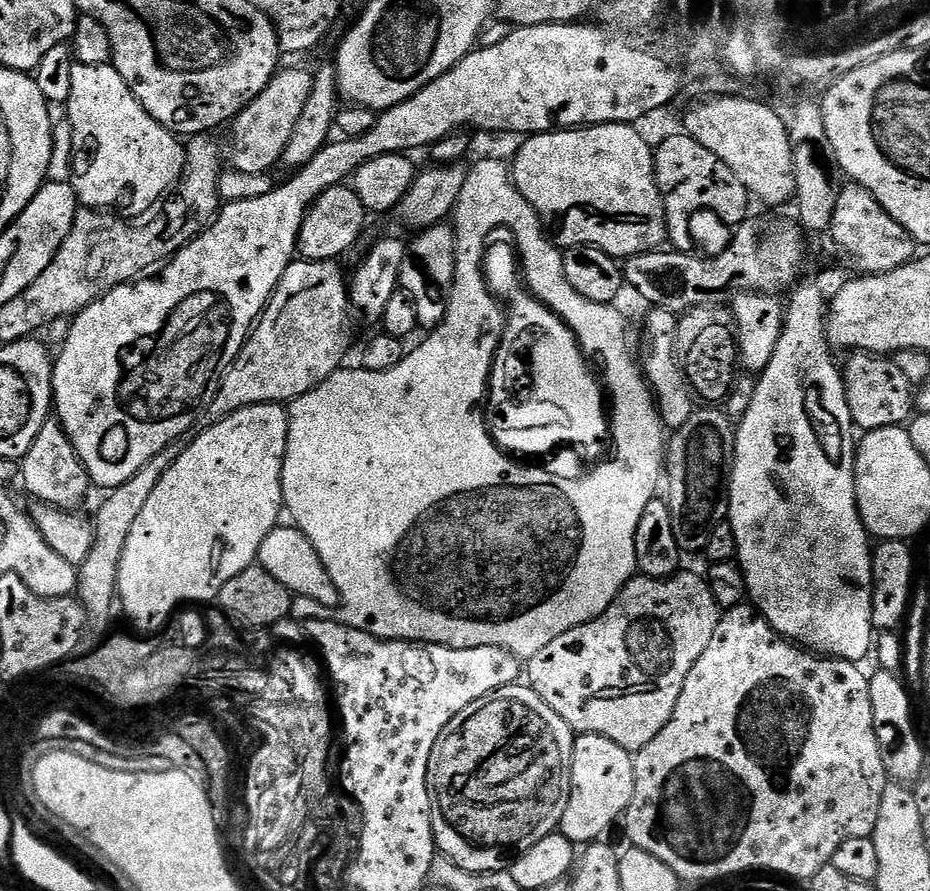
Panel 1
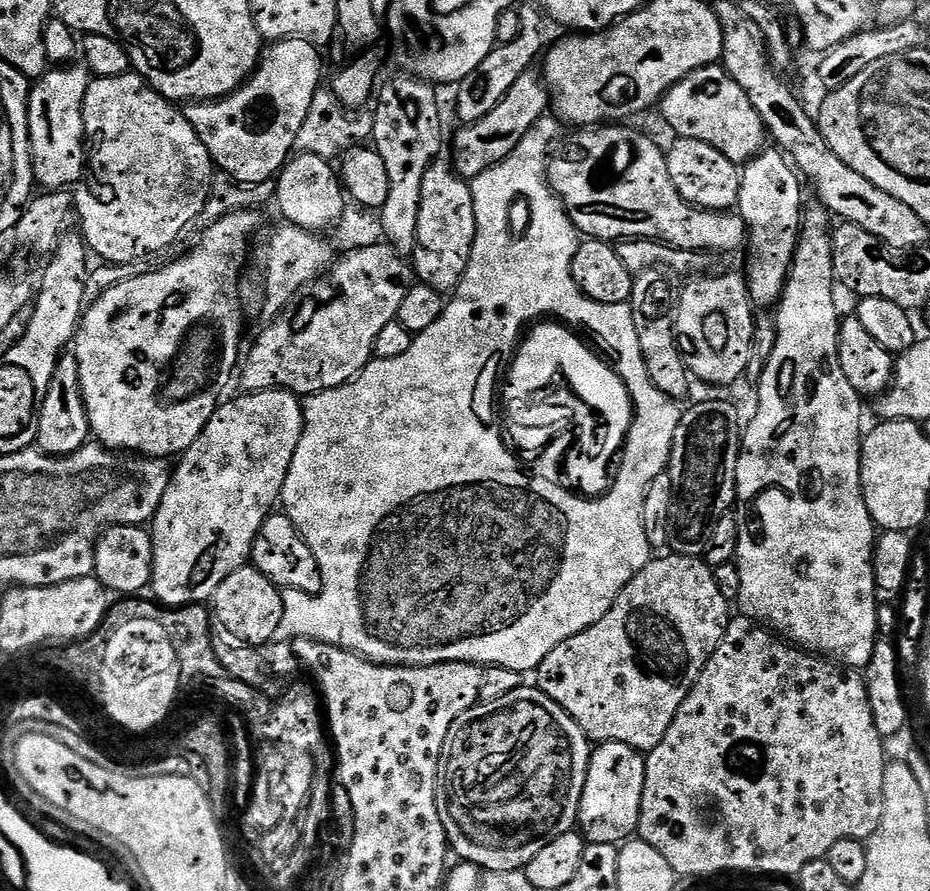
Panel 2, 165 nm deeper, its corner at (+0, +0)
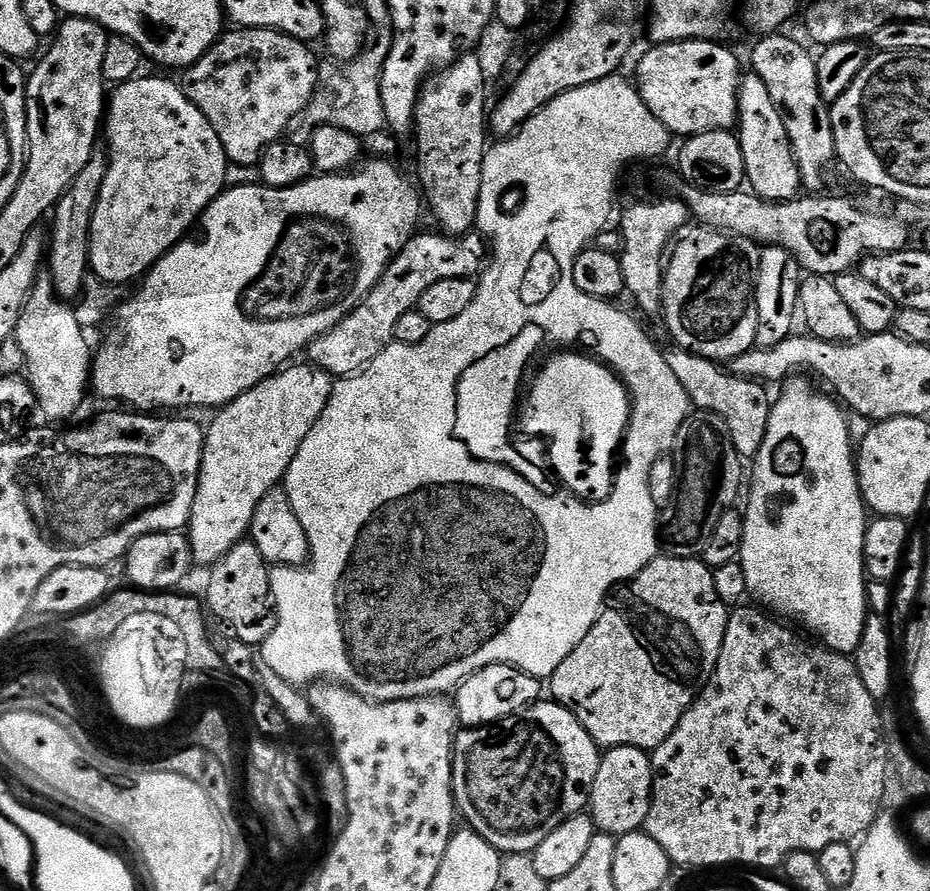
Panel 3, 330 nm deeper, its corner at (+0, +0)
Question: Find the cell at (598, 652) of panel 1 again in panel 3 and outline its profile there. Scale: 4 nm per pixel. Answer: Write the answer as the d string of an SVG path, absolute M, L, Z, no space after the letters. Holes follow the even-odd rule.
M667 554L656 555L638 575L627 581L626 587L620 590L625 590L625 592L617 591L611 597L610 606L601 611L599 618L596 619L590 630L590 634L586 634L586 638L582 638L582 642L578 642L578 646L574 646L574 650L568 655L566 662L562 662L562 666L558 666L558 670L554 670L554 674L550 678L550 684L552 684L551 699L574 713L578 722L586 730L586 734L590 734L592 741L601 749L634 746L635 748L654 750L658 746L662 746L662 742L666 742L666 738L670 738L670 734L674 734L682 714L686 714L689 706L696 701L698 693L706 686L706 682L712 676L714 666L718 662L718 654L722 654L722 642L726 638L726 626L730 615L729 605L724 604L722 598L718 598L718 590L714 590L712 573L713 569L706 567L703 559L700 558L683 560Z

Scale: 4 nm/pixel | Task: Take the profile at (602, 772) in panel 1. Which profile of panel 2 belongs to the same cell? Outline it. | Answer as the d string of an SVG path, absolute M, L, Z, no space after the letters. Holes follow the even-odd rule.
M613 740L591 749L586 786L578 802L578 828L588 844L619 845L639 829L642 790L646 786L645 759L645 753Z

